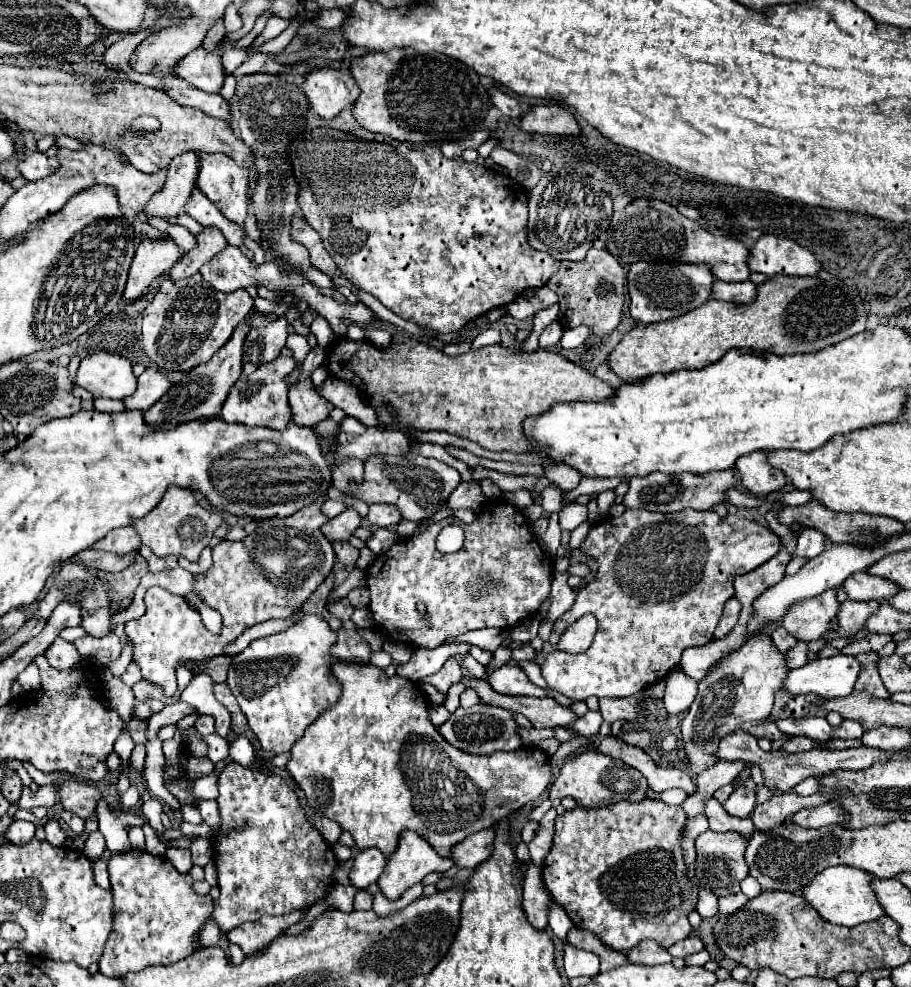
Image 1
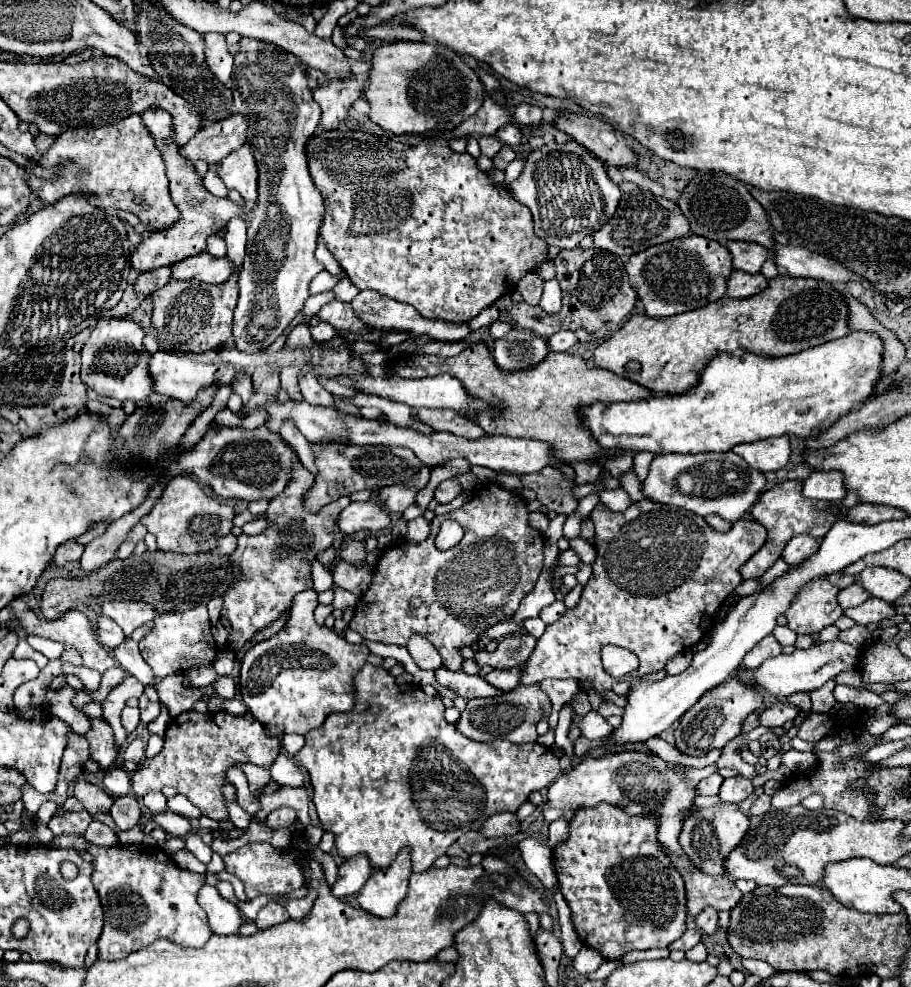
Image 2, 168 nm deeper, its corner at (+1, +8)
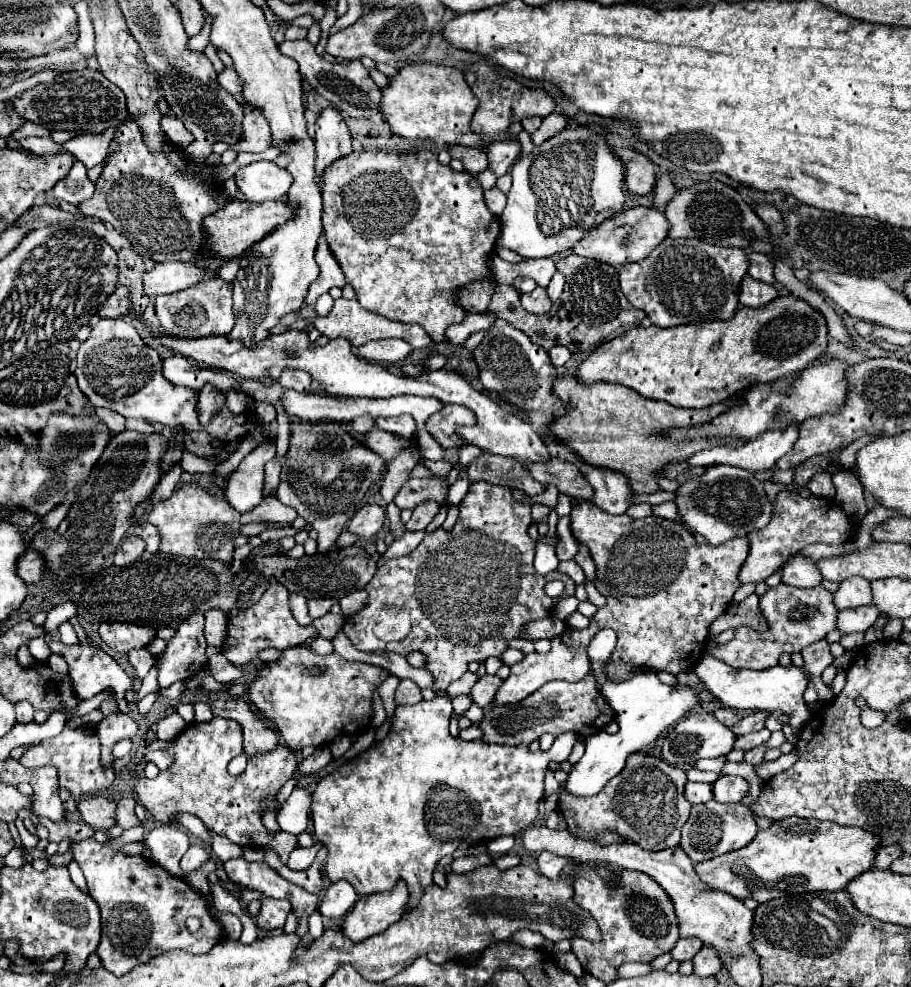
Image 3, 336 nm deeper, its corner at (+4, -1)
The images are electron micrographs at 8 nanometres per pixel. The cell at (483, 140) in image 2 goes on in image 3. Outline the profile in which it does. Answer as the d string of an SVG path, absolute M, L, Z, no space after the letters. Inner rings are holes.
M455 145L449 147L453 159L461 159L465 163L465 171L469 171L471 175L481 173L487 169L487 153L485 149L475 149L475 147L463 147L463 145Z

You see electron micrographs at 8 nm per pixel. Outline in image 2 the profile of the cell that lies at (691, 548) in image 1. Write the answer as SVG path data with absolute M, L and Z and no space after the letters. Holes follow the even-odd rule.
M652 500L634 502L626 512L612 512L612 510L608 510L608 508L600 502L600 504L596 504L596 508L590 512L588 518L592 520L592 524L594 524L594 528L596 528L596 538L598 538L598 540L596 540L596 562L594 562L594 566L592 566L592 568L594 568L592 578L590 578L590 582L584 586L580 604L578 604L576 608L572 608L572 610L566 610L566 614L564 614L558 622L546 626L546 632L544 632L542 638L536 642L536 648L532 650L528 662L526 662L524 668L522 668L522 674L520 674L520 684L522 684L522 686L532 686L532 684L538 684L538 682L542 682L542 680L546 680L546 678L576 678L576 680L592 680L596 692L610 690L610 674L604 672L602 660L600 660L600 650L602 650L602 646L606 646L606 644L622 646L622 648L634 652L634 654L638 656L638 660L640 660L640 668L634 670L634 672L630 672L630 676L624 676L622 680L642 678L642 676L646 676L646 674L652 674L652 672L656 672L656 670L662 670L670 658L674 658L674 656L680 654L680 652L692 650L692 648L708 634L708 630L712 628L712 620L714 620L718 608L722 606L722 602L726 600L726 596L742 582L742 576L740 576L742 564L744 564L752 554L756 554L756 552L762 548L762 544L766 542L766 528L760 526L758 522L754 522L754 520L738 520L738 522L730 528L728 534L718 534L716 530L712 530L712 528L704 522L704 518L700 518L700 516L688 512L688 510L674 508L674 506L664 506L664 504L658 504L658 502L652 502Z

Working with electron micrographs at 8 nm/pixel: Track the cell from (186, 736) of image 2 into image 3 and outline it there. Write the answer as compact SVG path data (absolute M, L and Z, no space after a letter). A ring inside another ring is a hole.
M213 717L207 723L191 723L183 729L164 749L173 755L173 765L159 771L155 779L139 779L133 793L137 801L153 815L153 819L165 823L177 811L189 811L197 815L205 827L227 837L237 845L263 847L271 845L283 863L287 863L289 853L295 849L297 837L291 833L271 835L261 823L261 811L267 807L279 809L275 795L281 785L293 777L297 769L297 757L285 745L277 745L269 753L257 753L247 757L247 769L233 777L227 771L229 761L243 751L243 729L237 721L227 721L223 717Z

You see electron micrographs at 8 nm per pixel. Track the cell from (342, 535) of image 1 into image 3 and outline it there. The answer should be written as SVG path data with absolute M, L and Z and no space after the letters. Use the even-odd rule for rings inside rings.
M365 505L349 521L347 531L355 533L361 539L375 539L377 533L383 529L383 525L385 525L385 511L379 505Z

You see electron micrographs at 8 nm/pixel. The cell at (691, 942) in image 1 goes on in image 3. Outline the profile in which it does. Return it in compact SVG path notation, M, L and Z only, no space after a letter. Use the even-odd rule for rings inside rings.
M687 937L687 939L679 939L677 945L673 947L671 955L675 961L687 961L687 959L693 959L693 955L701 949L701 941L697 937Z

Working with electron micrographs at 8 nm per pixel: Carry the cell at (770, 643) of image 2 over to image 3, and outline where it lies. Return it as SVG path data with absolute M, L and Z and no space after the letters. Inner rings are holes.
M781 583L773 589L767 589L767 593L761 597L759 609L769 621L769 633L757 633L749 627L737 627L735 637L725 645L715 645L713 641L707 641L703 655L715 657L731 665L733 669L763 670L777 665L777 657L781 653L801 651L803 647L825 639L829 631L837 629L837 609L833 605L833 593L823 587L799 589Z

